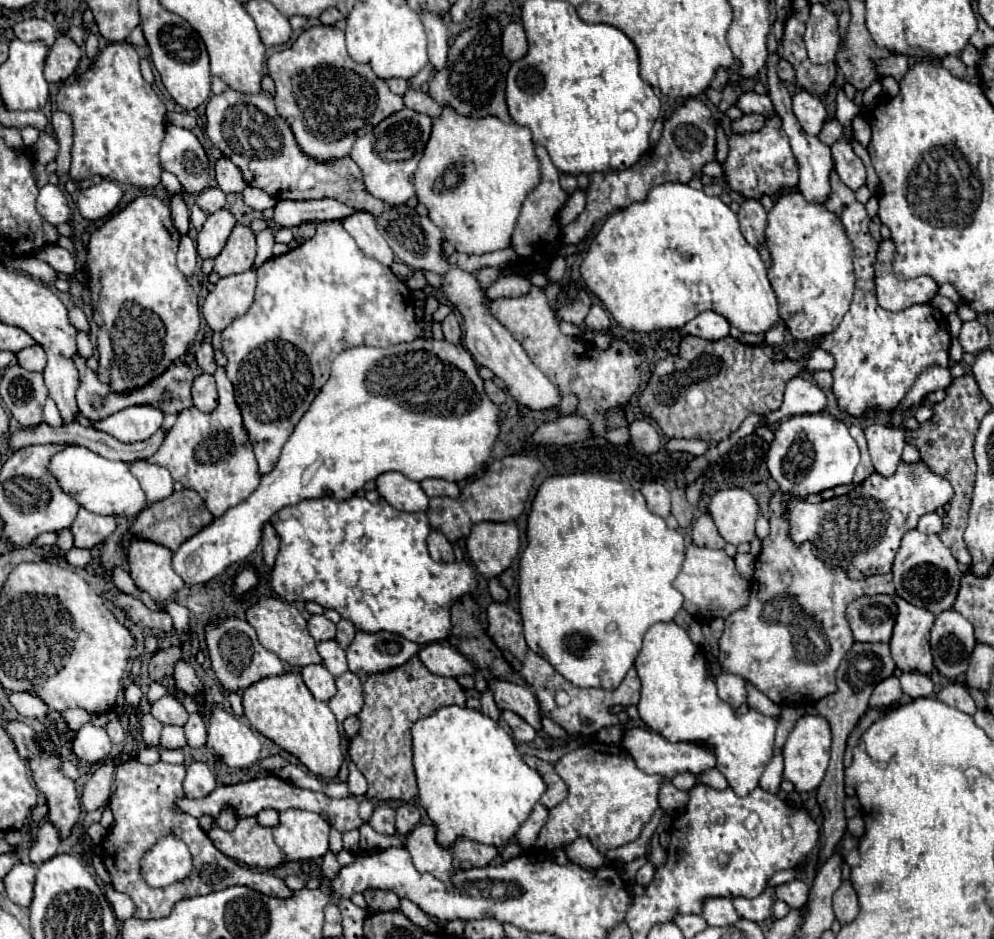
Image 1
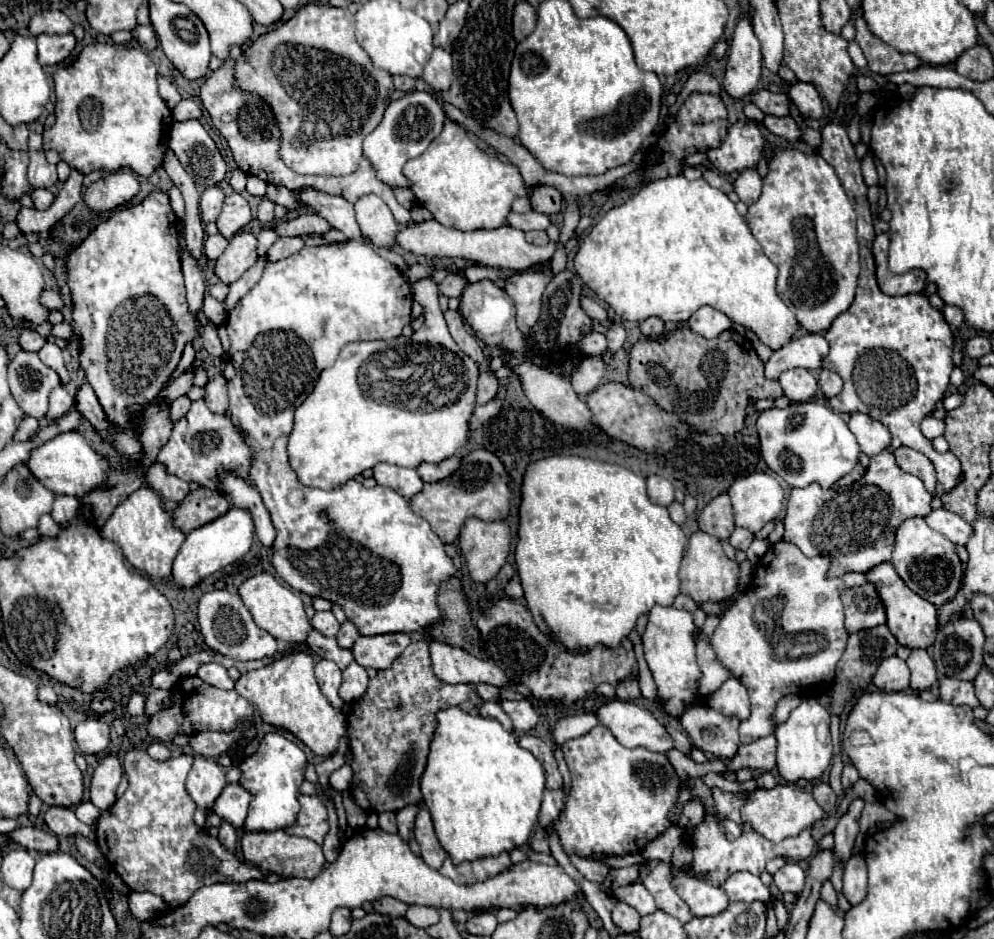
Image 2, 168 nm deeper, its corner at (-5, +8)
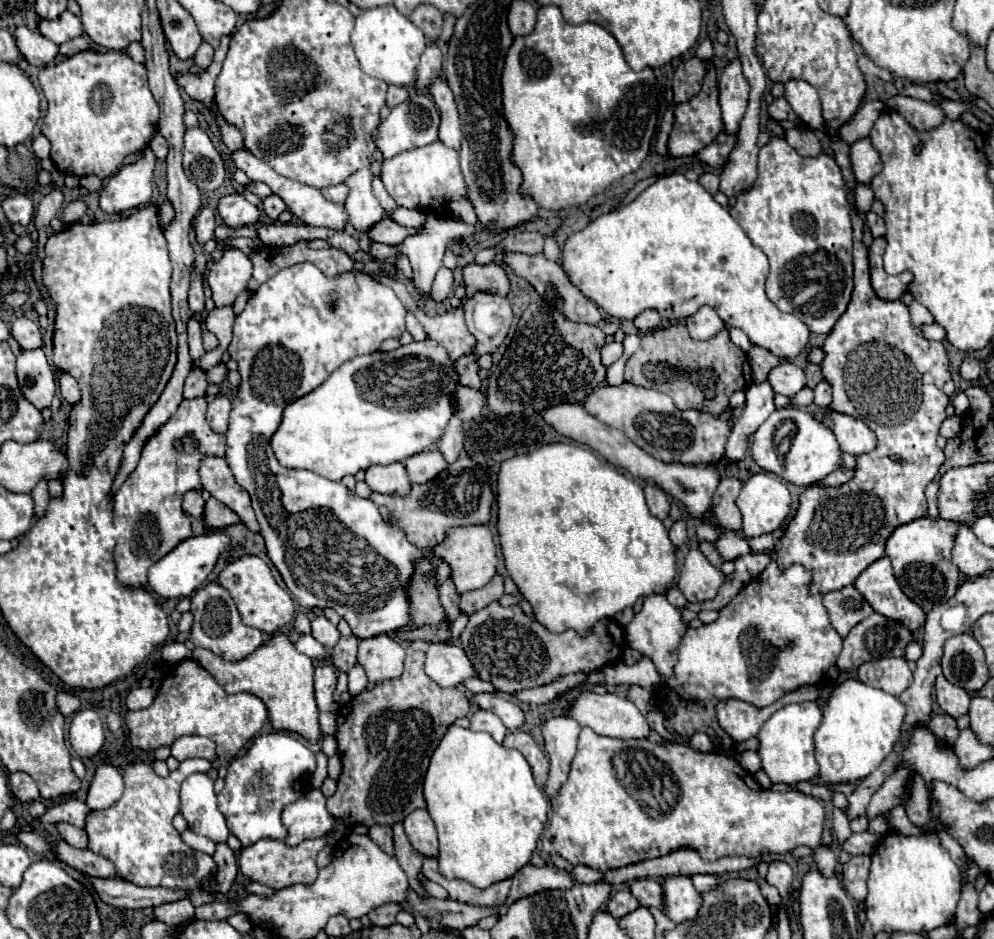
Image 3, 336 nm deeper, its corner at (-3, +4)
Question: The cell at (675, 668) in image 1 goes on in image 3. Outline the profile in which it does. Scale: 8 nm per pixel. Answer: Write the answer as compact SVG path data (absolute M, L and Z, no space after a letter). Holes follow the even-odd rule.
M665 594L647 596L643 608L633 616L633 620L623 630L627 644L641 652L643 656L649 656L655 662L657 672L661 672L663 676L673 676L673 658L677 656L677 646L681 642L683 632L687 630L687 624L681 620L681 612L667 602Z

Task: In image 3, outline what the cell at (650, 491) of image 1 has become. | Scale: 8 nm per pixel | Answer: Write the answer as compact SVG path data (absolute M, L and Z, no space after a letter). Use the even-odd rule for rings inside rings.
M647 482L645 484L645 500L647 500L649 512L655 518L665 520L669 516L669 500L667 500L667 494L661 488L657 488L653 482Z

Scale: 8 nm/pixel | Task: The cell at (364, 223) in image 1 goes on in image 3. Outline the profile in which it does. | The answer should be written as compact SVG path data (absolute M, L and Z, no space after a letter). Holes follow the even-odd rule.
M361 168L353 172L345 184L349 186L349 196L345 200L345 210L349 216L349 222L359 230L365 232L365 228L371 228L385 216L385 210L379 206L377 198L371 192L373 174L369 168Z

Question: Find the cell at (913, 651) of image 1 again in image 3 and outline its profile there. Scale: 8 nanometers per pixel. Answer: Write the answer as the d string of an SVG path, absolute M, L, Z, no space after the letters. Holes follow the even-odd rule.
M887 556L867 566L857 576L853 586L863 594L863 598L873 606L875 612L889 616L891 620L901 620L913 630L917 630L925 622L925 612L901 592Z

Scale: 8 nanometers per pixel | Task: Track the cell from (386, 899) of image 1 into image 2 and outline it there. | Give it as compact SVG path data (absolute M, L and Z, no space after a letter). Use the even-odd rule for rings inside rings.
M385 896L385 898L381 898L381 900L375 900L375 902L373 902L373 908L375 908L375 912L379 912L379 914L385 914L385 916L395 918L395 916L405 916L405 912L407 912L409 906L407 906L405 902L401 902L401 900L397 900L397 898Z

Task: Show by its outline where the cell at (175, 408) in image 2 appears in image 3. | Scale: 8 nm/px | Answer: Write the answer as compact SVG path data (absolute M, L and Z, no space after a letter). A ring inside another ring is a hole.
M193 366L191 374L185 380L185 398L197 398L197 396L205 396L205 388L207 388L207 370L201 370L197 366Z

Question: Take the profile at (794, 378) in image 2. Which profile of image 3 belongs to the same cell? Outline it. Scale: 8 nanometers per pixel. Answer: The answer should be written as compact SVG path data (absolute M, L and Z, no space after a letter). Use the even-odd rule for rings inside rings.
M783 362L775 366L769 372L767 380L775 392L785 394L785 396L795 396L807 384L805 372L799 366L793 366L791 362Z

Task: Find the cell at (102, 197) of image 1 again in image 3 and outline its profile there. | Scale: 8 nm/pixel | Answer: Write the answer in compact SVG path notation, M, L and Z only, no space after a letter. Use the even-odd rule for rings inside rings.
M151 148L139 152L139 158L133 164L123 166L105 188L101 188L99 206L109 214L119 214L131 208L149 204L153 196L153 170L155 154Z

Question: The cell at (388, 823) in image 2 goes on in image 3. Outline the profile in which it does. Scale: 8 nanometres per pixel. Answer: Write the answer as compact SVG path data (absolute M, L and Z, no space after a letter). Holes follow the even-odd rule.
M371 826L369 838L389 856L393 856L393 832L389 826Z

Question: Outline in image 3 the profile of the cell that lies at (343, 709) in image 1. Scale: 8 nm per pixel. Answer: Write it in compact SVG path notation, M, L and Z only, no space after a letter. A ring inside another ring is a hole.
M355 664L347 672L347 676L349 676L349 692L351 692L351 696L357 696L359 692L363 692L367 688L367 676L365 676L365 670L363 670L361 664Z

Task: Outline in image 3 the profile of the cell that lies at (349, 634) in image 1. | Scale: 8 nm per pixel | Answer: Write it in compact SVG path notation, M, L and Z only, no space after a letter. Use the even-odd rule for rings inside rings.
M341 636L337 646L333 648L333 656L331 656L331 662L337 670L347 672L357 664L357 644L359 644L357 636L347 636L347 638Z

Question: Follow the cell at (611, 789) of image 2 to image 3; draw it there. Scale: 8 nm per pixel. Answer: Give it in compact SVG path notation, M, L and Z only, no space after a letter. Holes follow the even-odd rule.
M583 728L569 778L551 800L551 806L555 806L553 818L541 836L543 854L559 854L573 866L583 864L601 872L659 858L681 848L693 848L703 860L715 862L723 856L757 858L767 854L787 854L797 846L811 846L815 850L815 864L825 876L833 876L837 866L835 854L821 846L825 810L817 798L799 790L765 790L735 758L721 752L695 752L683 742L655 744L647 738L619 740Z

